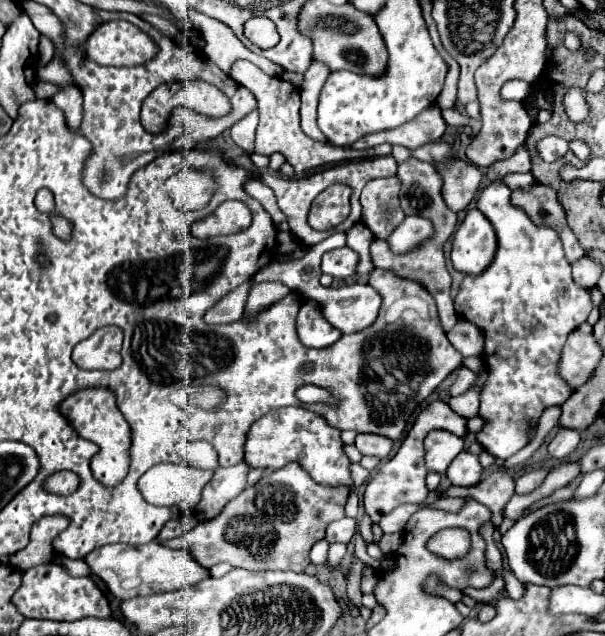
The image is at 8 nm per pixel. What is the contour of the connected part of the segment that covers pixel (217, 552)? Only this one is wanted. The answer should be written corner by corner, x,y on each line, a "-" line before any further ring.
287,464
281,470
265,474
257,482
257,486
245,488
237,498
227,502
219,516
199,521
197,528
191,528
185,536
179,536
175,540
163,540
163,544
169,548
187,548
203,568
211,568
213,564
219,562
229,562
235,568
245,568
251,572
267,570
305,572
305,568
309,566
311,546
325,538
325,528
331,522
341,520
345,516
343,508
347,504
347,496
349,496
347,488
325,488
317,484
299,464

